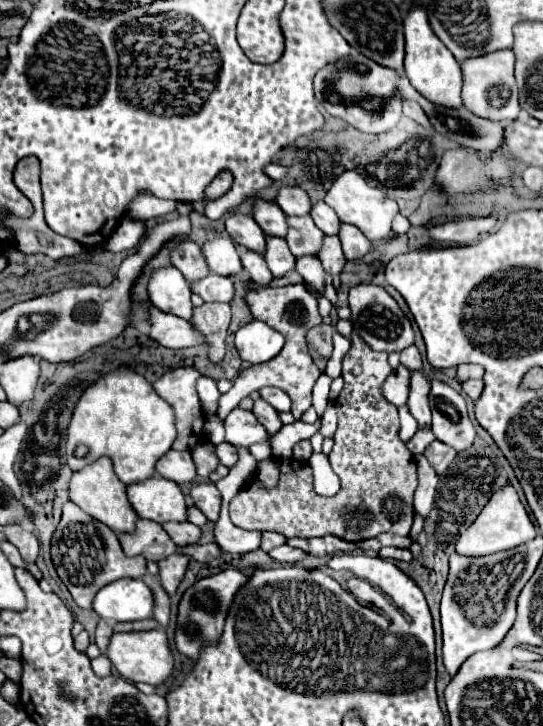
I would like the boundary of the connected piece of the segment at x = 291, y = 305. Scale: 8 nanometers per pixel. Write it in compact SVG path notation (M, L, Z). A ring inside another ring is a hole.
M297 283L297 285L265 287L265 289L259 289L259 291L251 291L245 297L245 301L247 301L247 305L249 305L255 319L267 323L269 327L277 329L285 337L285 347L275 359L271 359L267 363L261 363L261 365L251 365L249 369L243 369L239 373L239 377L235 379L231 391L221 395L217 415L221 419L225 419L225 415L231 409L235 409L237 403L243 397L251 395L253 391L259 391L263 387L279 387L291 397L291 401L293 401L291 413L293 413L295 419L299 419L301 413L311 407L311 389L313 389L317 377L321 375L321 371L317 369L317 365L313 363L313 359L309 355L307 339L305 339L305 335L311 327L317 327L317 325L323 323L323 319L319 315L319 309L317 309L317 297L303 283Z

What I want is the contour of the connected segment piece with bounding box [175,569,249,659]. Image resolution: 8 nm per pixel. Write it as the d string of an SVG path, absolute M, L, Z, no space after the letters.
M225 569L217 575L205 577L191 585L179 603L179 615L177 615L177 633L175 633L175 645L177 649L191 657L197 659L199 651L203 651L205 643L217 643L219 637L223 635L227 611L237 595L237 591L249 581L249 577L237 569Z

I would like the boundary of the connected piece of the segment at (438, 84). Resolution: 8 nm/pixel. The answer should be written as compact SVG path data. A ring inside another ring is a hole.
M413 7L403 21L405 25L405 73L411 85L431 103L459 109L463 107L461 101L461 67L451 55L451 51L441 43L441 39L431 31L427 13L423 7Z

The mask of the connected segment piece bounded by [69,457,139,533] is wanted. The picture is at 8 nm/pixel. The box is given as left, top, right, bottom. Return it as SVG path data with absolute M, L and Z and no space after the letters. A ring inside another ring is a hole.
M107 457L97 459L95 463L87 465L83 471L73 473L71 485L69 485L69 497L75 505L79 505L85 513L91 517L103 521L107 527L111 527L115 533L133 533L135 523L139 519L137 511L131 507L127 499L127 485L121 483L113 471L113 463Z

